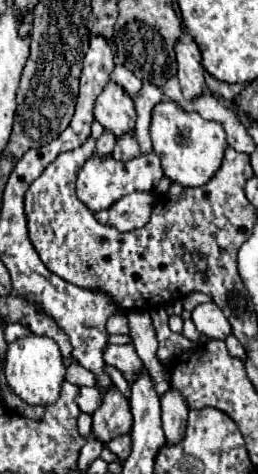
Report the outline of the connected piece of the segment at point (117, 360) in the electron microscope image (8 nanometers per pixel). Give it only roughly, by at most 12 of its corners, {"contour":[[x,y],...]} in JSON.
{"contour":[[109,344],[105,362],[129,384],[143,372],[133,344]]}

